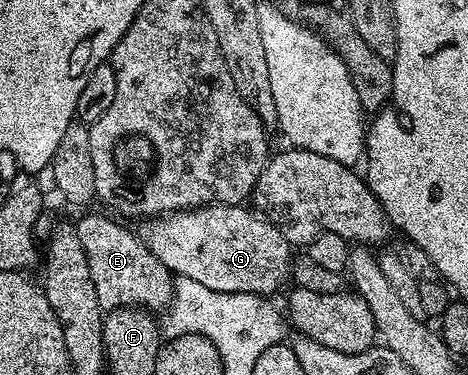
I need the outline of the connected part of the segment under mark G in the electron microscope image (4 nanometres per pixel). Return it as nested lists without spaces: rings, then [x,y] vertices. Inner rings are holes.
[[[207,204],[195,206],[192,210],[175,210],[172,214],[164,214],[149,219],[145,223],[144,241],[152,256],[160,260],[170,270],[170,273],[188,280],[197,280],[212,292],[232,292],[233,294],[261,294],[274,296],[274,293],[287,284],[291,277],[292,245],[282,230],[267,220],[261,213],[246,210],[241,206],[220,206]]]

